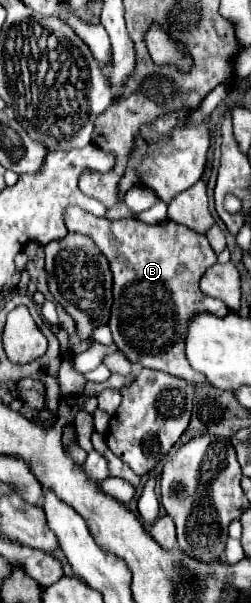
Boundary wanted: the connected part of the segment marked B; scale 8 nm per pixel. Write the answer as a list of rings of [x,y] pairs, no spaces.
[[[69,206],[69,210],[65,210],[65,226],[71,232],[81,232],[91,236],[111,264],[113,308],[111,308],[109,328],[113,332],[117,348],[125,354],[125,358],[137,368],[141,366],[141,368],[161,370],[193,384],[205,384],[207,382],[205,376],[197,374],[197,370],[193,370],[185,358],[185,330],[189,326],[189,318],[193,318],[193,314],[199,312],[209,312],[221,318],[229,314],[229,308],[221,300],[213,300],[199,290],[201,274],[217,262],[217,254],[211,250],[207,238],[173,220],[163,220],[159,224],[145,224],[139,220],[125,220],[125,218],[107,220],[107,218],[97,218],[77,206]]]

